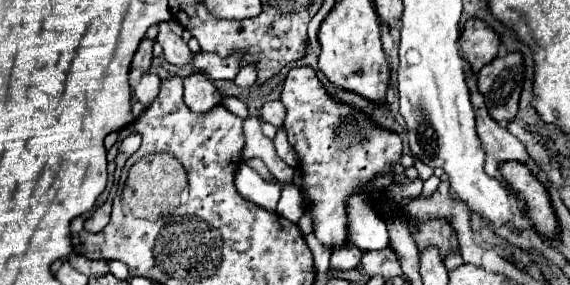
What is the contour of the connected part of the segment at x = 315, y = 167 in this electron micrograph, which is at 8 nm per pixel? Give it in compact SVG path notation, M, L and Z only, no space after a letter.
M300 66L292 68L284 80L282 92L280 92L280 102L286 108L286 118L284 118L284 130L288 132L288 142L294 148L298 156L298 170L302 176L302 196L306 200L306 210L312 216L314 224L314 236L330 250L342 248L348 242L348 222L346 222L346 206L348 200L354 194L364 194L368 196L372 208L380 216L396 216L402 212L402 208L392 202L386 196L384 188L374 188L374 180L378 176L390 176L392 166L400 164L402 158L402 136L398 132L386 130L378 124L372 122L372 118L360 110L356 110L350 104L338 102L334 96L328 94L324 84L318 80L314 68L310 66Z

